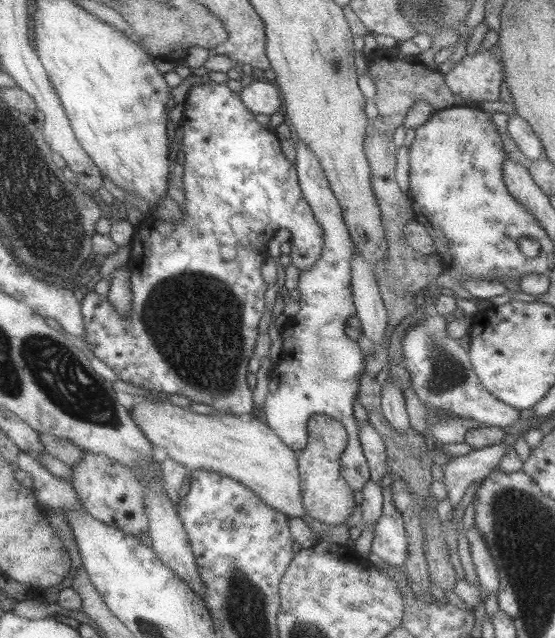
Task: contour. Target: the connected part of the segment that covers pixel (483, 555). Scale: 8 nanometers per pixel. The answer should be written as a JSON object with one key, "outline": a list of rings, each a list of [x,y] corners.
{"outline":[[[475,524],[466,531],[466,539],[468,541],[470,556],[473,561],[474,571],[477,575],[479,587],[486,589],[487,595],[497,593],[499,590],[499,579],[495,563],[489,556],[489,550],[485,548],[483,536],[477,530]]]}

